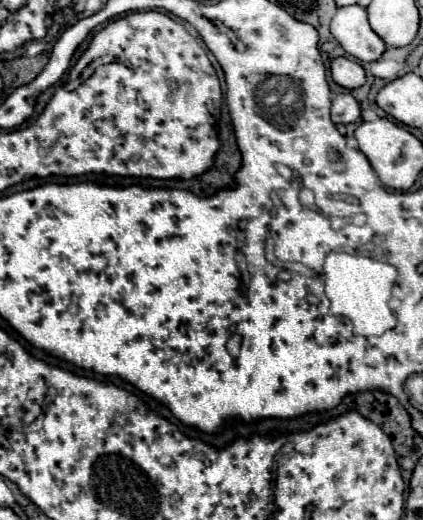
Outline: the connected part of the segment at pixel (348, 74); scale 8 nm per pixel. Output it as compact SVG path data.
M334 58L330 64L330 74L338 86L348 88L348 90L360 88L366 82L364 68L358 62L348 60L348 58Z

